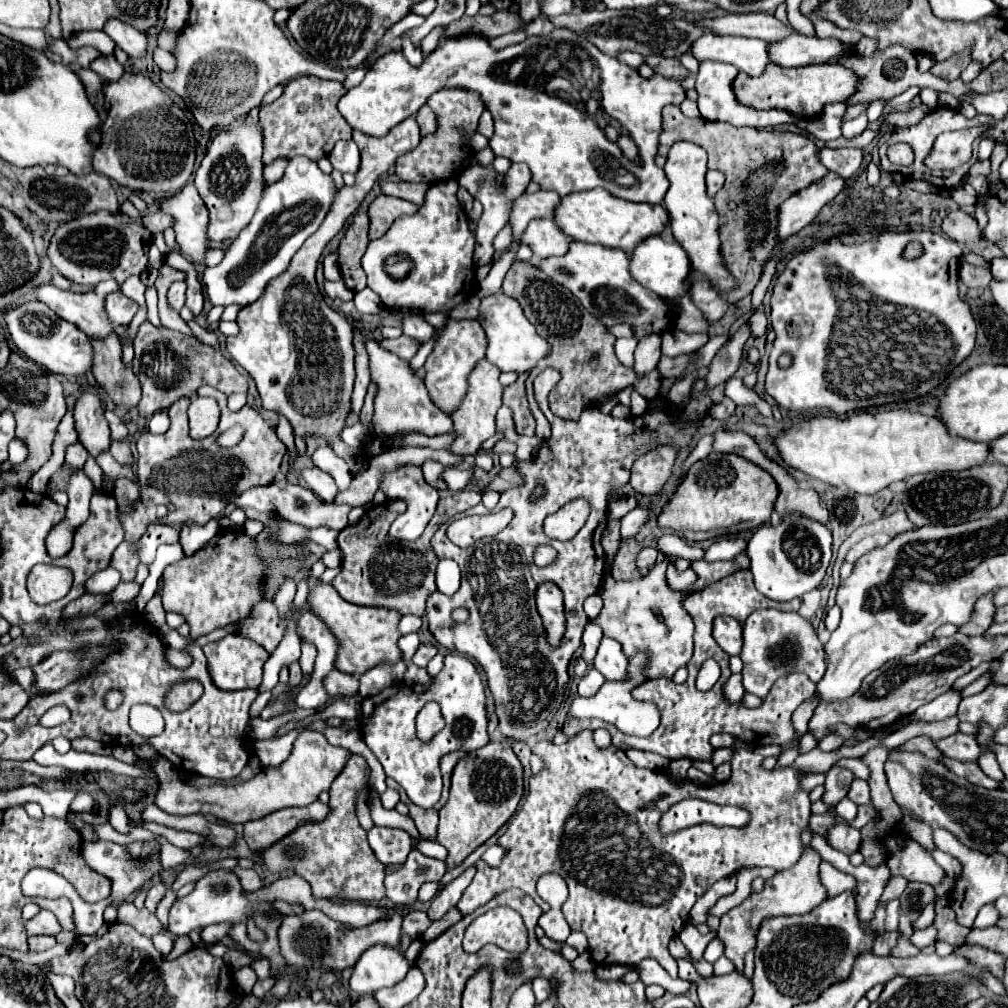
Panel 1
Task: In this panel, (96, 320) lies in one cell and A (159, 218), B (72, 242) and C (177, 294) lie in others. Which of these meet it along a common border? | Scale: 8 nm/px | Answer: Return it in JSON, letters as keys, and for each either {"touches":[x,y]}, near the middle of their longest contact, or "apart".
{"A":"apart","B":{"touches":[103,281]},"C":"apart"}

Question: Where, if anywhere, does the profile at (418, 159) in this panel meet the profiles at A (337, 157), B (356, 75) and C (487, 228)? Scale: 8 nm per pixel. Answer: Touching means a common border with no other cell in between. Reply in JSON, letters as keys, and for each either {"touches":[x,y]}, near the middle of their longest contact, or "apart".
{"A":"apart","B":"apart","C":{"touches":[461,170]}}

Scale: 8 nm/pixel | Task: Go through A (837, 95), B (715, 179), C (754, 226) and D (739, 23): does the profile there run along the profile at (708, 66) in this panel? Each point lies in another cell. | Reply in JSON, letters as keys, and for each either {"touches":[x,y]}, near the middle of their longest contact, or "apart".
{"A":{"touches":[754,108]},"B":"apart","C":{"touches":[732,123]},"D":"apart"}

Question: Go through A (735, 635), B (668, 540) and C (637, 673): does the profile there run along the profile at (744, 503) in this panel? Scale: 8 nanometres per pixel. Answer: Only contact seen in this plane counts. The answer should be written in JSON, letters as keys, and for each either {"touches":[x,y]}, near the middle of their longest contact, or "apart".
{"A":"apart","B":{"touches":[683,538]},"C":"apart"}

